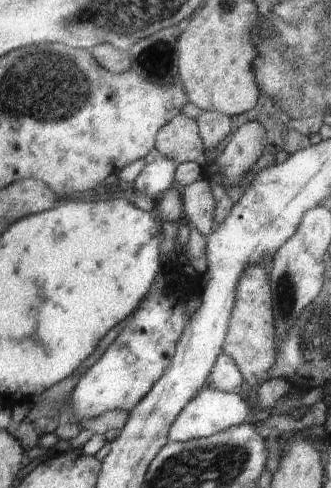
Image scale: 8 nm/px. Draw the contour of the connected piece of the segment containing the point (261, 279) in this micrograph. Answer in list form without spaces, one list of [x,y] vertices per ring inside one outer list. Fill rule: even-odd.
[[[254,264],[244,268],[244,274],[240,276],[236,286],[234,306],[223,344],[223,352],[236,362],[244,380],[255,387],[263,380],[264,372],[272,368],[277,354],[270,285],[264,265]]]

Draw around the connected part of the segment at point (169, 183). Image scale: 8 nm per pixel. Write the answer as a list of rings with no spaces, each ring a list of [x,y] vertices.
[[[157,155],[154,162],[146,163],[135,179],[135,190],[138,194],[157,199],[163,192],[175,186],[174,173],[177,164]]]

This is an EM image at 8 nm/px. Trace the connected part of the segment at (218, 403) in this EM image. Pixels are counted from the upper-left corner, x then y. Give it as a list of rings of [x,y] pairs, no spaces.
[[[210,385],[204,386],[198,394],[184,406],[176,420],[171,424],[168,440],[176,442],[189,441],[190,439],[202,439],[226,430],[230,426],[246,423],[250,416],[250,403],[244,401],[235,392],[224,392],[216,390]]]

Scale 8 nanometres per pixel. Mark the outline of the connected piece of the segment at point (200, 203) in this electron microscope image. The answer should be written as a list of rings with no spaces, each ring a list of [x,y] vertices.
[[[200,179],[181,188],[184,220],[190,221],[205,237],[213,231],[214,210],[216,203],[209,182]]]

